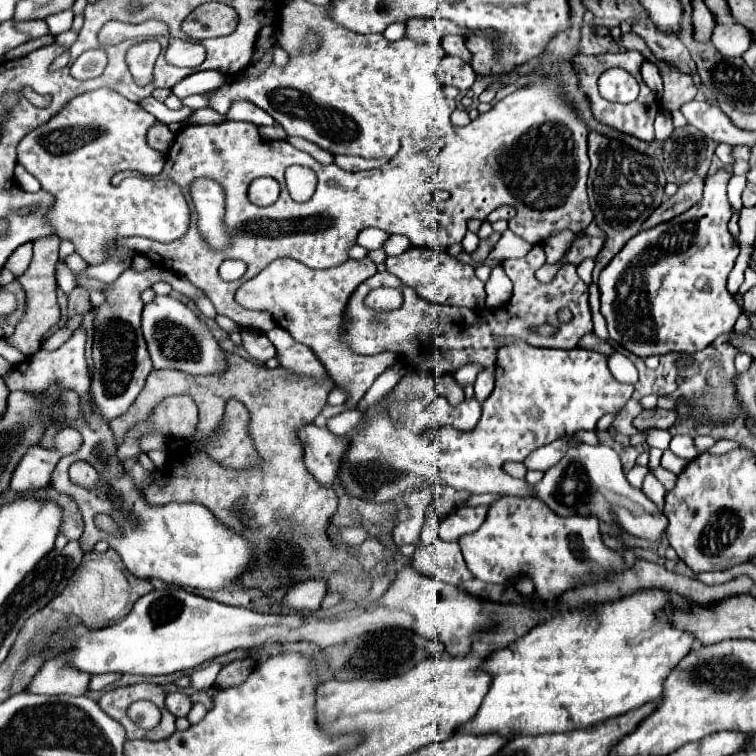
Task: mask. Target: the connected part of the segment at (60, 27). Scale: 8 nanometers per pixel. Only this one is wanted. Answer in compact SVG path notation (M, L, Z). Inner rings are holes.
M66 9L66 11L60 11L60 13L56 13L56 15L46 17L46 23L48 23L48 27L50 27L50 35L56 37L58 33L68 31L68 29L72 27L72 17L74 17L72 9Z

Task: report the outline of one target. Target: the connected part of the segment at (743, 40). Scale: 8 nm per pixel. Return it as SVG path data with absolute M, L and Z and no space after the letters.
M722 15L716 19L712 41L724 55L742 55L752 43L744 25L738 25L738 21L734 21L734 17L730 15Z

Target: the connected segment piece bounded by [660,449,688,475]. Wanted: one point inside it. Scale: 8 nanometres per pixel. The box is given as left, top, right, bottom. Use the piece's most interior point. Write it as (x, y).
(672, 462)

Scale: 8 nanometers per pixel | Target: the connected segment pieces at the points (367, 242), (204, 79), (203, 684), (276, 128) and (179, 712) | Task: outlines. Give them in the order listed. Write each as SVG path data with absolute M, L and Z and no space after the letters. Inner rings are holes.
M370 227L370 229L364 229L364 231L358 233L356 243L358 243L360 247L372 251L372 249L382 247L382 245L388 241L388 237L390 237L390 233L382 231L382 229L374 229L374 227Z
M196 71L196 73L184 77L182 81L178 81L178 85L174 85L172 93L178 97L186 97L186 95L194 95L194 93L206 93L210 89L218 89L226 81L228 81L228 77L218 73L218 71Z
M210 663L208 667L202 667L198 671L190 673L190 687L200 691L200 689L210 689L214 685L214 679L218 675L218 671L222 669L220 663Z
M270 125L270 127L260 127L262 139L286 139L286 131L280 125Z
M168 693L166 695L166 709L176 717L186 717L192 707L192 699L184 693Z

